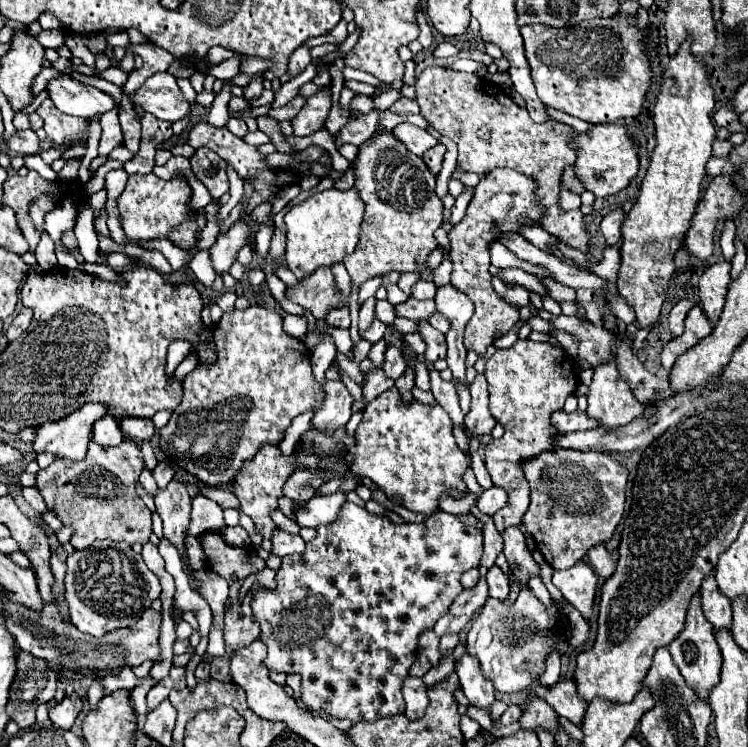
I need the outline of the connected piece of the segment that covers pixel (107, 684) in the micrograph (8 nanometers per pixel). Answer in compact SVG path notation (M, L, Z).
M122 668L120 672L112 672L112 674L108 674L108 676L102 678L102 690L104 690L106 696L110 692L124 690L124 688L132 690L132 688L136 688L136 684L138 684L138 680L136 680L132 668Z

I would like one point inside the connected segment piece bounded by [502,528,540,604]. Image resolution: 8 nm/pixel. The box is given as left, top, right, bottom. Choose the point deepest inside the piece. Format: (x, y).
(515, 549)

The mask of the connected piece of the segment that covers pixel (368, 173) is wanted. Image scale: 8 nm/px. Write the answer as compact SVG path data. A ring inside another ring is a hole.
M382 130L378 136L372 136L368 142L364 142L358 148L358 156L352 164L354 168L354 186L358 188L358 194L362 196L364 206L364 220L360 228L360 244L356 246L354 254L346 256L344 266L348 268L348 274L356 286L366 282L368 278L386 274L390 270L396 272L408 272L422 266L424 258L438 246L434 238L434 230L442 226L442 202L436 196L436 176L426 168L424 160L410 150L390 132Z

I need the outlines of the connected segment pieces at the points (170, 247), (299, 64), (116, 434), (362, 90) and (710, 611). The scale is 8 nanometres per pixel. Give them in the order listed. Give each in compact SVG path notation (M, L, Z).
M160 236L158 240L150 240L150 244L142 244L142 248L146 248L146 250L158 250L158 252L162 252L164 254L164 258L170 262L170 266L174 268L174 272L178 272L178 270L182 270L184 266L188 266L190 262L192 262L192 258L194 258L194 254L196 254L196 250L194 252L186 252L186 250L180 250L178 246L174 246L174 244L170 244L170 240L164 236Z
M300 46L300 48L290 56L288 74L290 74L290 76L298 76L300 72L304 72L304 68L306 68L310 62L312 62L310 46Z
M104 416L102 420L98 420L94 424L92 440L98 442L100 446L118 446L118 444L122 444L124 436L122 436L118 422L112 416Z
M345 80L344 87L357 94L363 94L370 97L373 97L378 93L375 86L356 80Z
M706 576L700 588L702 596L702 612L708 618L708 622L714 626L714 630L732 630L732 606L730 600L718 592L714 576Z

